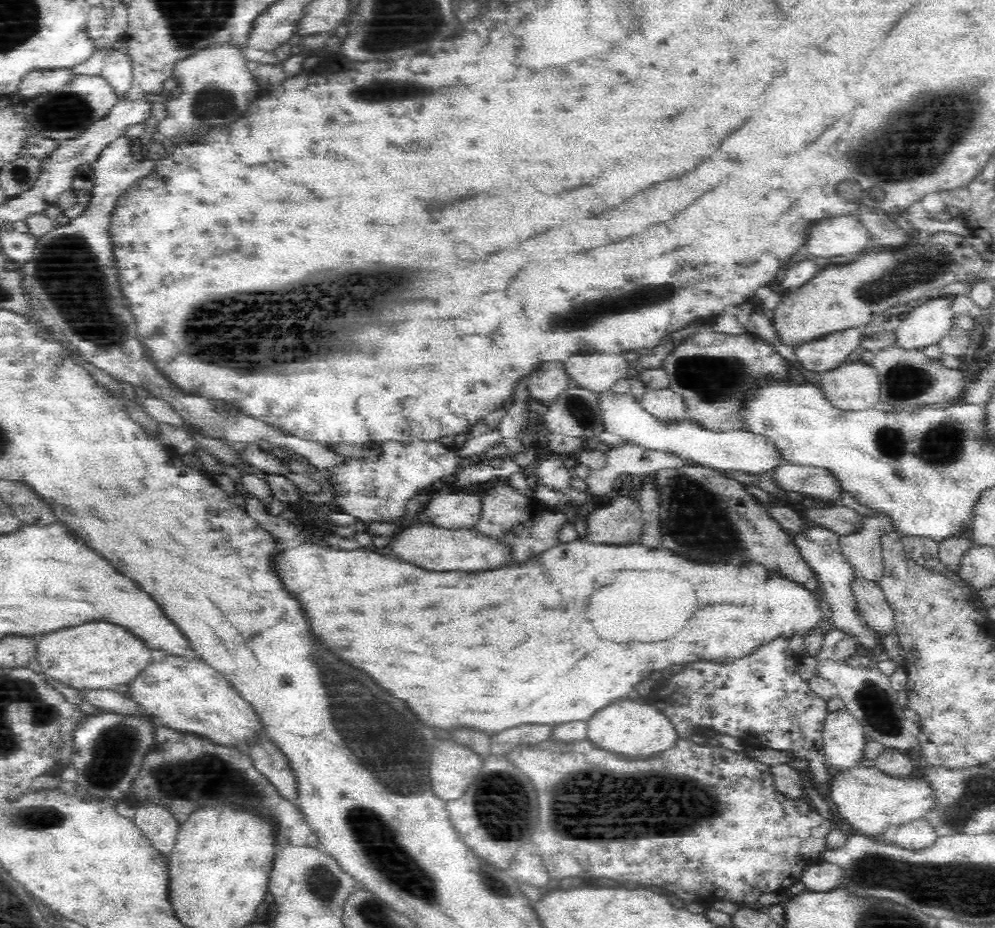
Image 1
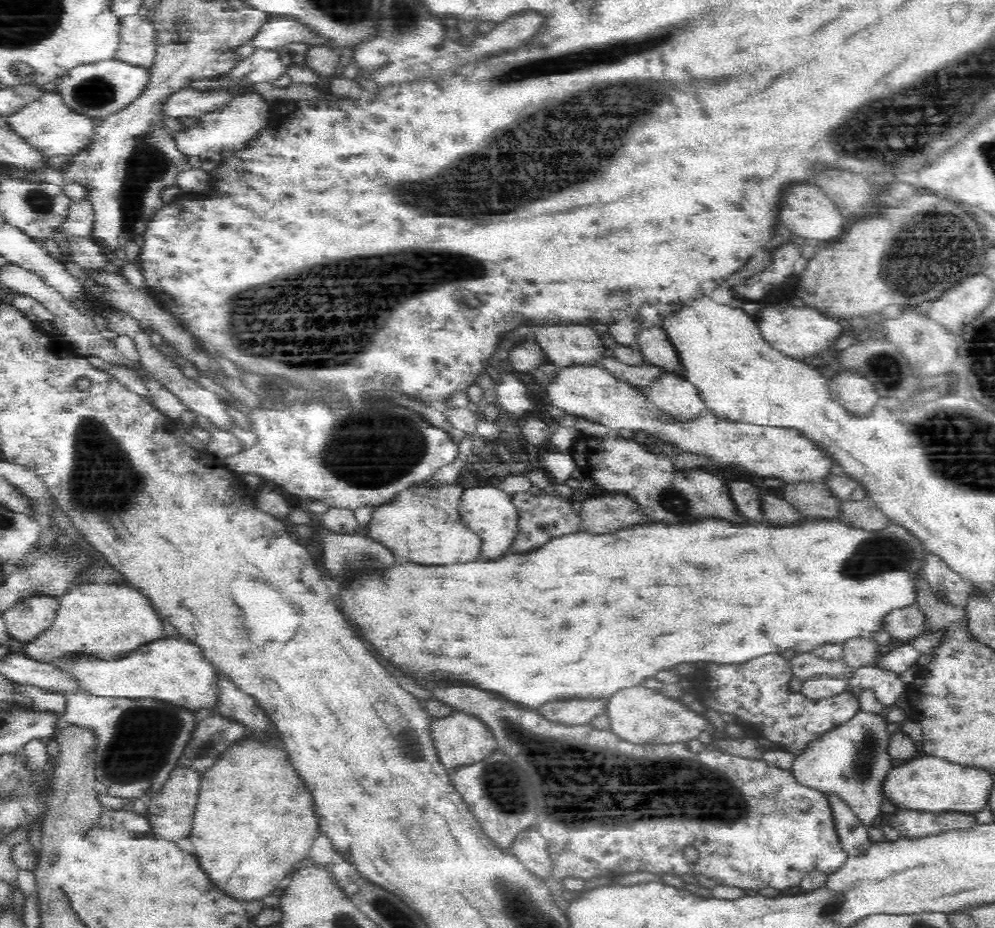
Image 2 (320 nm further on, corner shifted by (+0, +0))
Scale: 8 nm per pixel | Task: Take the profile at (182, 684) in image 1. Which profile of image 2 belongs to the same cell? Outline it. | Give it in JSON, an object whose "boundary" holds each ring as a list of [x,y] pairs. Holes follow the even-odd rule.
{"boundary":[[[158,640],[145,644],[124,659],[113,663],[99,663],[86,659],[84,663],[57,664],[60,669],[74,671],[74,675],[90,695],[104,698],[156,699],[180,707],[190,713],[212,711],[221,706],[222,678],[218,670],[206,660],[200,647],[188,640]]]}

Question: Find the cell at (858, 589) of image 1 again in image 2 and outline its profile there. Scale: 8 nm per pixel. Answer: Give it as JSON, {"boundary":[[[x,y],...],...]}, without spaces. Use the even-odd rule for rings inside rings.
{"boundary":[[[912,605],[898,606],[884,616],[881,631],[890,638],[908,642],[923,632],[923,615]]]}

